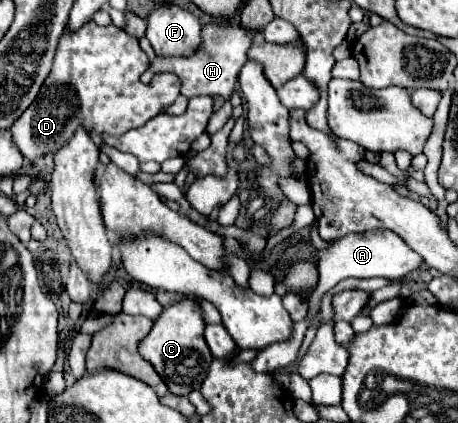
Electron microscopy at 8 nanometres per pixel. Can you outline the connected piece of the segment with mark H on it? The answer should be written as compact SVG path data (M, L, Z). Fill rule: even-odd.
M234 21L230 23L214 23L202 27L202 47L196 51L192 57L182 57L182 59L158 59L150 65L150 73L160 73L160 69L166 69L174 75L180 77L182 87L180 93L186 99L198 97L198 95L222 95L225 102L220 111L214 112L211 116L206 132L211 136L219 131L232 115L233 107L230 102L232 89L234 89L234 79L238 77L238 69L246 63L246 51L250 47L250 37L246 31Z

